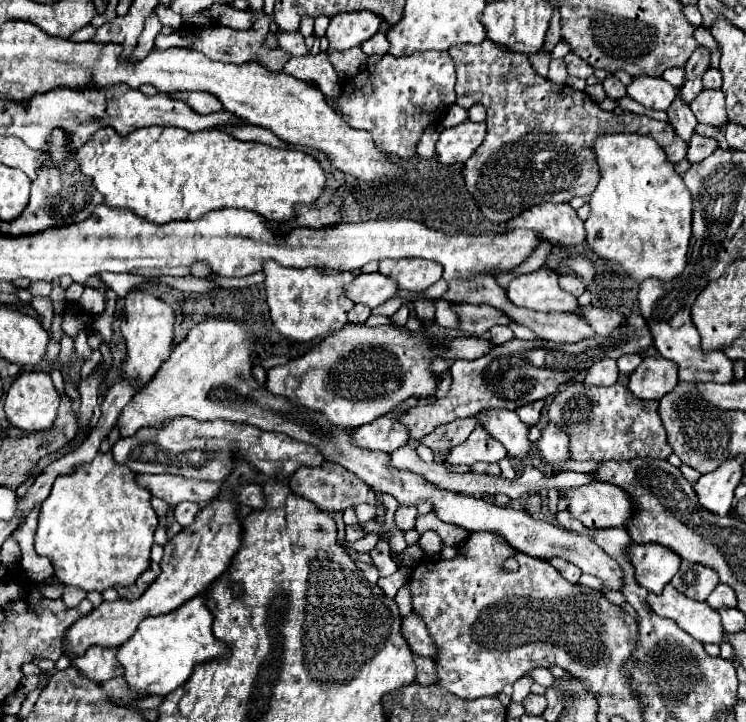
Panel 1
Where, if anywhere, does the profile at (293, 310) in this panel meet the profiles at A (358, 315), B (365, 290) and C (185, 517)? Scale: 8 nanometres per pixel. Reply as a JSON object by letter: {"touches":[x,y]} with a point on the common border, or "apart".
{"A":{"touches":[348,313]},"B":{"touches":[348,296]},"C":"apart"}

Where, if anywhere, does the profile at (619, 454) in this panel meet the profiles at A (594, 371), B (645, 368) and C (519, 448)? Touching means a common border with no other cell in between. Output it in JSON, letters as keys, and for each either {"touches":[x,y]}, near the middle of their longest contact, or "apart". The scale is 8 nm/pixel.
{"A":{"touches":[599,385]},"B":{"touches":[638,396]},"C":"apart"}

